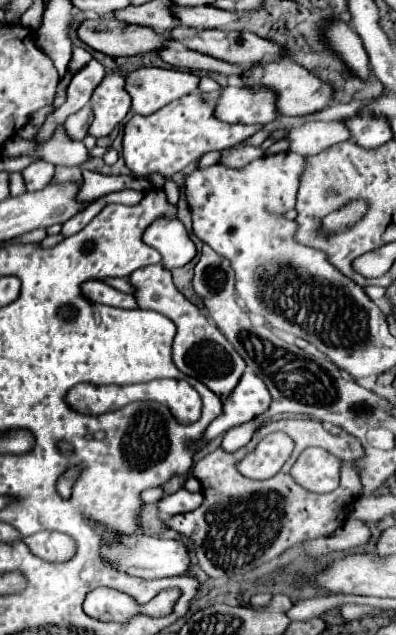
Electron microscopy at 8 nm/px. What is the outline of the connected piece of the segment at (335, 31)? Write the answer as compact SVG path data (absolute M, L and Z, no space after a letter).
M328 23L326 39L330 39L330 47L338 51L350 63L350 71L354 75L362 75L362 79L370 79L370 61L362 47L360 37L346 23Z

